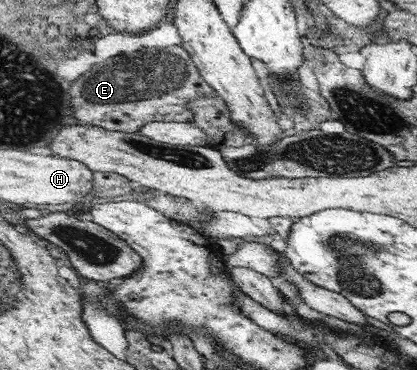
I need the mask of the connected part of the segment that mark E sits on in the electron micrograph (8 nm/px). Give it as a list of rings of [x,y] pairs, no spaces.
[[[162,23],[143,35],[129,33],[109,34],[95,42],[94,54],[103,59],[86,73],[80,75],[73,87],[73,111],[83,125],[93,124],[105,129],[141,132],[151,122],[191,122],[193,112],[187,108],[189,101],[213,97],[216,91],[201,77],[190,55],[182,47],[182,37],[174,23]]]

